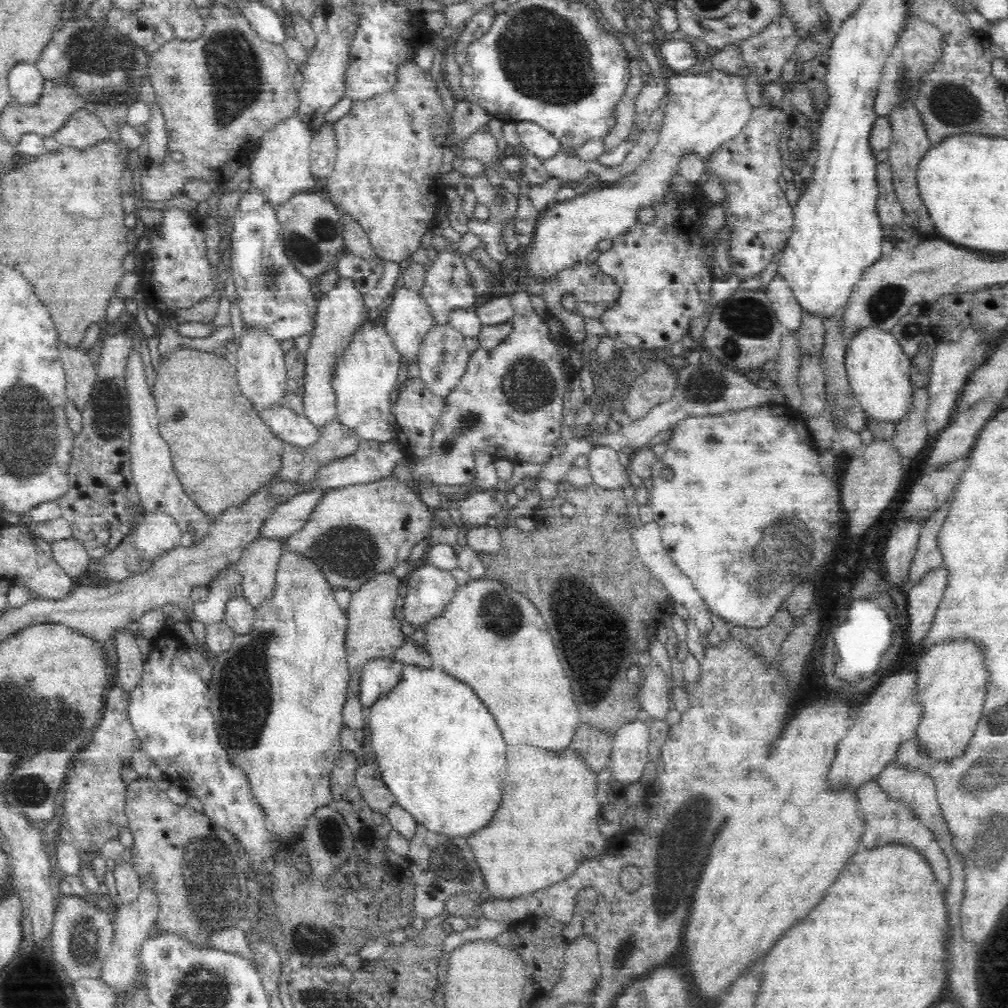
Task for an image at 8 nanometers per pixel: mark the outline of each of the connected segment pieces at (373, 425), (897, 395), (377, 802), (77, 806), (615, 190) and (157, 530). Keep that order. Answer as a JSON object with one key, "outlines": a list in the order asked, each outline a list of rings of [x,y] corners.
{"outlines":[[[[375,317],[367,320],[352,350],[344,356],[344,362],[336,369],[336,395],[339,398],[337,418],[349,426],[361,439],[384,442],[395,438],[394,430],[387,424],[390,414],[392,395],[397,387],[397,370],[402,355],[394,340],[387,334],[384,324]]],[[[865,325],[848,338],[843,364],[855,400],[868,416],[886,420],[901,417],[909,404],[913,388],[909,373],[911,358],[904,353],[890,329]]],[[[362,764],[355,774],[355,781],[360,796],[374,812],[386,814],[390,805],[397,801],[393,792],[383,782],[383,777],[380,778],[380,772],[374,772],[370,766]]],[[[113,682],[107,691],[107,699],[105,700],[105,709],[102,712],[102,716],[100,717],[99,720],[99,725],[98,728],[96,729],[96,732],[93,734],[93,739],[91,740],[91,743],[89,744],[89,747],[86,750],[79,751],[75,753],[75,758],[74,758],[74,766],[71,768],[71,771],[68,774],[68,778],[66,780],[65,784],[65,801],[64,801],[64,806],[65,806],[65,813],[67,815],[67,824],[71,825],[71,827],[75,828],[75,831],[77,833],[77,842],[74,844],[74,846],[78,846],[78,844],[84,844],[88,843],[89,839],[91,836],[87,834],[87,831],[93,826],[96,827],[96,830],[94,830],[94,841],[98,843],[98,845],[103,846],[104,842],[108,840],[109,838],[112,837],[118,837],[122,827],[124,825],[128,826],[127,824],[127,819],[126,816],[124,815],[124,790],[125,787],[124,783],[120,781],[120,778],[118,778],[118,772],[119,769],[122,767],[122,764],[126,762],[126,760],[129,760],[135,750],[138,750],[141,748],[141,742],[140,739],[138,738],[137,732],[135,731],[134,725],[132,724],[130,715],[129,715],[129,706],[130,706],[130,701],[133,698],[132,692],[134,690],[130,688],[124,688],[121,684],[117,682]]],[[[712,67],[708,72],[700,69],[681,71],[667,77],[669,100],[664,106],[663,125],[659,141],[649,157],[634,170],[625,174],[613,186],[578,195],[569,201],[554,202],[537,216],[534,226],[532,250],[528,254],[530,272],[541,273],[543,278],[557,270],[580,262],[594,250],[601,239],[626,232],[636,216],[638,204],[648,205],[652,196],[660,194],[664,182],[678,169],[678,148],[687,147],[700,152],[705,158],[723,143],[739,135],[751,122],[760,100],[751,100],[751,85],[747,76],[730,72],[727,68]]],[[[143,508],[136,516],[131,530],[114,544],[114,548],[104,550],[102,554],[91,558],[90,563],[82,575],[84,582],[105,587],[110,583],[119,583],[136,576],[140,571],[148,568],[160,555],[176,548],[181,544],[183,530],[177,518],[164,512],[161,508]]]]}

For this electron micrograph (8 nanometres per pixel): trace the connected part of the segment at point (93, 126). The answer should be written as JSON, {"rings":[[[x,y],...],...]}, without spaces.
{"rings":[[[78,109],[66,116],[52,136],[60,145],[83,148],[106,138],[109,132],[96,117]]]}

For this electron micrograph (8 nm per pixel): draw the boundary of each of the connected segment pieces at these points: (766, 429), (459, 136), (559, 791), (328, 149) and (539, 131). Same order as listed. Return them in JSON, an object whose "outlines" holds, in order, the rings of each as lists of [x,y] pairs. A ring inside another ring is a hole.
{"outlines":[[[[765,403],[762,405],[756,406],[746,406],[746,408],[730,408],[730,410],[722,410],[722,412],[714,412],[714,414],[688,414],[687,416],[682,416],[674,424],[673,435],[670,437],[666,445],[666,450],[664,453],[664,466],[660,467],[654,463],[654,472],[652,479],[653,488],[648,492],[649,504],[653,508],[653,518],[655,518],[660,523],[661,528],[661,537],[662,542],[666,551],[666,554],[671,558],[671,561],[690,579],[694,588],[701,594],[701,597],[704,599],[708,610],[715,612],[716,615],[720,615],[726,621],[729,621],[731,624],[744,625],[750,628],[760,628],[768,624],[775,612],[782,609],[784,600],[788,596],[788,592],[794,588],[794,578],[801,574],[807,575],[806,572],[810,570],[811,567],[815,567],[817,570],[821,568],[826,562],[828,562],[829,557],[831,556],[832,550],[834,548],[834,542],[839,534],[839,523],[840,523],[840,512],[838,508],[838,503],[840,502],[839,495],[839,484],[837,481],[829,480],[821,471],[819,466],[818,456],[820,451],[817,450],[817,446],[808,438],[808,434],[803,426],[803,418],[800,415],[799,411],[785,404],[781,405],[772,405],[770,403]],[[662,470],[672,470],[672,476],[670,478],[664,478],[660,473]]],[[[468,99],[456,101],[452,113],[452,130],[446,134],[443,142],[440,143],[440,149],[462,148],[466,139],[477,129],[482,128],[491,117],[490,113]]],[[[508,744],[506,756],[508,776],[500,808],[488,828],[468,836],[468,843],[486,875],[489,892],[511,898],[570,876],[607,842],[598,831],[597,771],[580,750],[572,746],[548,750],[532,744]]],[[[325,123],[319,133],[315,133],[309,155],[308,170],[314,178],[327,178],[333,171],[336,160],[336,144],[331,134],[330,124]]],[[[520,120],[516,122],[520,142],[537,157],[552,156],[558,151],[559,141],[537,122]]]]}

